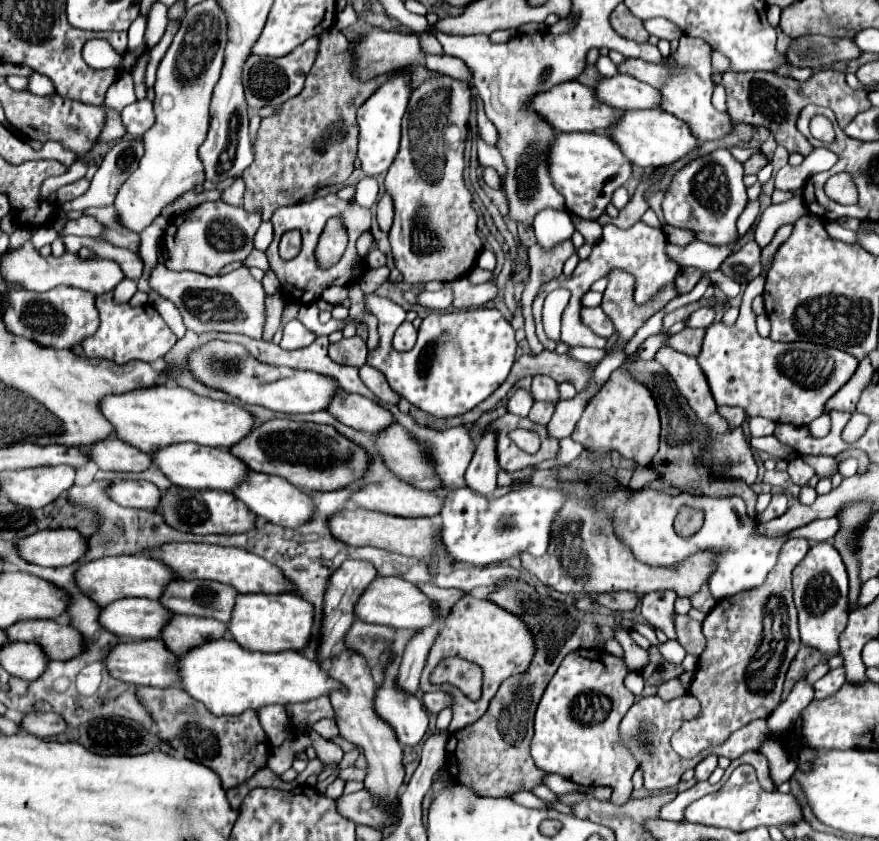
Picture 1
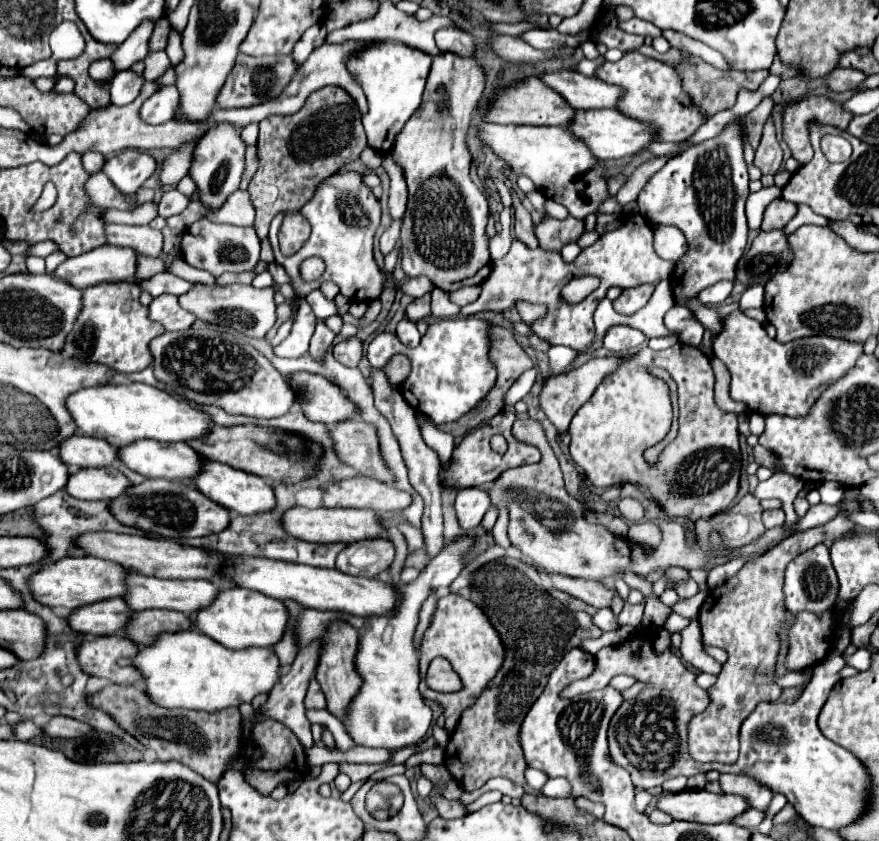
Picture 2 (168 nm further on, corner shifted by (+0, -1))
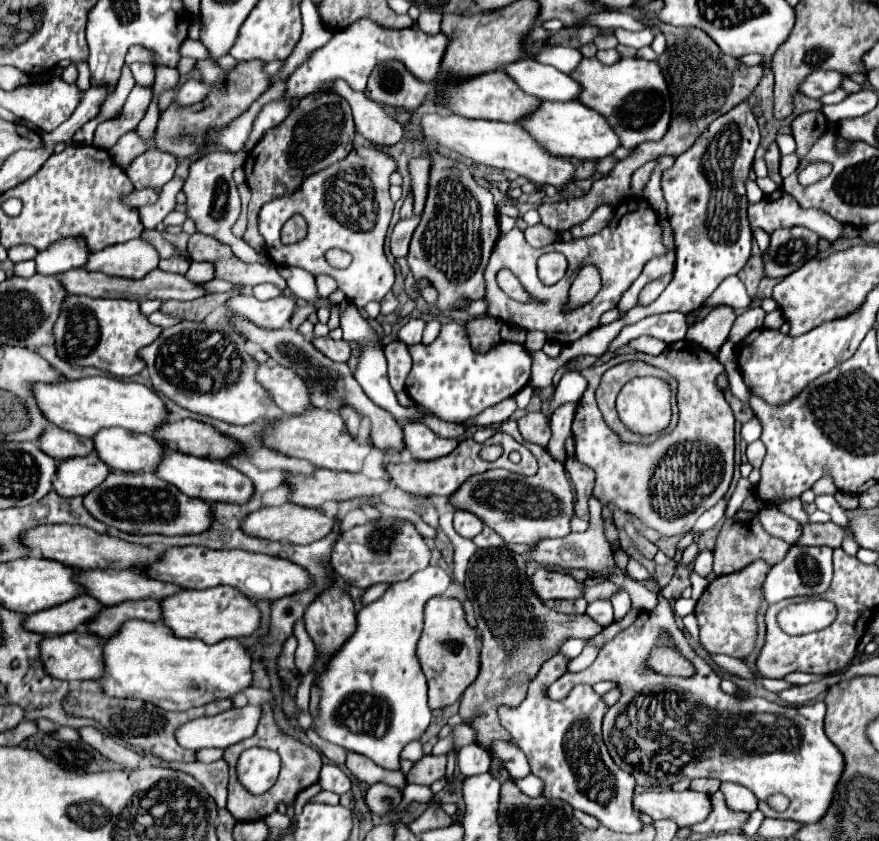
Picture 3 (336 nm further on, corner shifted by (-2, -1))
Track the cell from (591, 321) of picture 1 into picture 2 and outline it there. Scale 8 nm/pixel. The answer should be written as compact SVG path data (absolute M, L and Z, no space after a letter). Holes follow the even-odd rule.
M614 326L604 338L604 348L624 354L624 352L640 348L644 342L646 342L646 336L640 330L634 330L628 326Z

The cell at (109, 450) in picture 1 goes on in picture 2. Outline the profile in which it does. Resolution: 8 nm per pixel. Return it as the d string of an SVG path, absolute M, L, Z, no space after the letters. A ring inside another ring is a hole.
M78 434L64 440L64 444L58 446L58 456L64 464L76 464L80 468L110 466L118 460L116 448L110 446L108 442Z

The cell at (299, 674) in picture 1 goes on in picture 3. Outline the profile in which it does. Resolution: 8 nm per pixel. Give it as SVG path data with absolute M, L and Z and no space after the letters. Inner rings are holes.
M126 622L118 636L108 638L104 646L106 676L102 678L102 688L106 694L116 698L136 698L152 702L164 710L188 710L194 706L204 706L220 698L234 698L238 692L246 690L254 680L252 656L238 640L222 640L218 644L206 644L198 638L178 638L166 624L154 622Z

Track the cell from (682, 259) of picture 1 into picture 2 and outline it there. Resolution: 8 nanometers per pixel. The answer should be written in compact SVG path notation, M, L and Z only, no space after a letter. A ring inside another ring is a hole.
M654 224L654 250L660 258L678 262L678 258L682 258L682 254L686 254L684 234L676 226Z

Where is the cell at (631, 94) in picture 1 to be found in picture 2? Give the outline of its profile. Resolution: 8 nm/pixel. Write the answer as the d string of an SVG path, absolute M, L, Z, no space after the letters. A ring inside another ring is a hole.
M558 70L550 74L542 74L540 80L554 88L572 108L614 108L622 90L618 86L606 84L596 78L582 76L572 70Z

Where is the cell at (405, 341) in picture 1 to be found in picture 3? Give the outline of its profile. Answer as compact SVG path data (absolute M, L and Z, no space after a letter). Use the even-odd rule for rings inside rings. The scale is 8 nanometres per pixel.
M408 320L398 332L398 340L406 344L418 344L422 340L422 330L424 330L424 320Z

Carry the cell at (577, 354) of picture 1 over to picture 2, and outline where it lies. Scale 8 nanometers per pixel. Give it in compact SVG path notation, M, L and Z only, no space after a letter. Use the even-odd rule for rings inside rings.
M550 346L548 356L550 356L550 370L552 370L552 374L562 374L562 370L566 366L570 366L572 360L578 354L576 354L576 350L572 350L568 346Z

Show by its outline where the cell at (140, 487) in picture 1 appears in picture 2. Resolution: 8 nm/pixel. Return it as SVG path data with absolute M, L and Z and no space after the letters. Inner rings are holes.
M82 468L68 476L66 492L80 500L112 500L132 484L116 468Z

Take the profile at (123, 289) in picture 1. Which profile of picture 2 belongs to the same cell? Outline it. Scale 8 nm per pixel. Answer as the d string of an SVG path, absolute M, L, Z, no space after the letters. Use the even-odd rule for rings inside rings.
M170 272L164 274L156 274L150 280L142 280L140 288L150 292L152 296L160 296L160 294L174 294L174 296L182 296L184 292L188 292L192 288L192 282L182 280Z

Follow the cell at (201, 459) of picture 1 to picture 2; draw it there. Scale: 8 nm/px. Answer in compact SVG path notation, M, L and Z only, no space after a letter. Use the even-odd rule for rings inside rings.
M136 440L136 444L128 444L118 448L118 460L130 470L146 476L146 478L166 478L166 480L190 480L200 472L202 458L184 442L184 444L160 444L158 440Z

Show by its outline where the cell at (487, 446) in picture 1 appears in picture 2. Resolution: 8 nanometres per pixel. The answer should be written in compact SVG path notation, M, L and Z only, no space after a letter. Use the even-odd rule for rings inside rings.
M464 488L456 492L456 518L462 530L474 530L486 510L490 508L490 498L486 490L480 488Z

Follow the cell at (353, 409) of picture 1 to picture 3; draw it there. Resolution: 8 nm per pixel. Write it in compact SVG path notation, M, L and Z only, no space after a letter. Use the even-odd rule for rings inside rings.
M260 364L256 376L258 376L258 382L272 394L276 406L284 414L296 416L314 408L306 382L294 370L284 366L268 368Z

